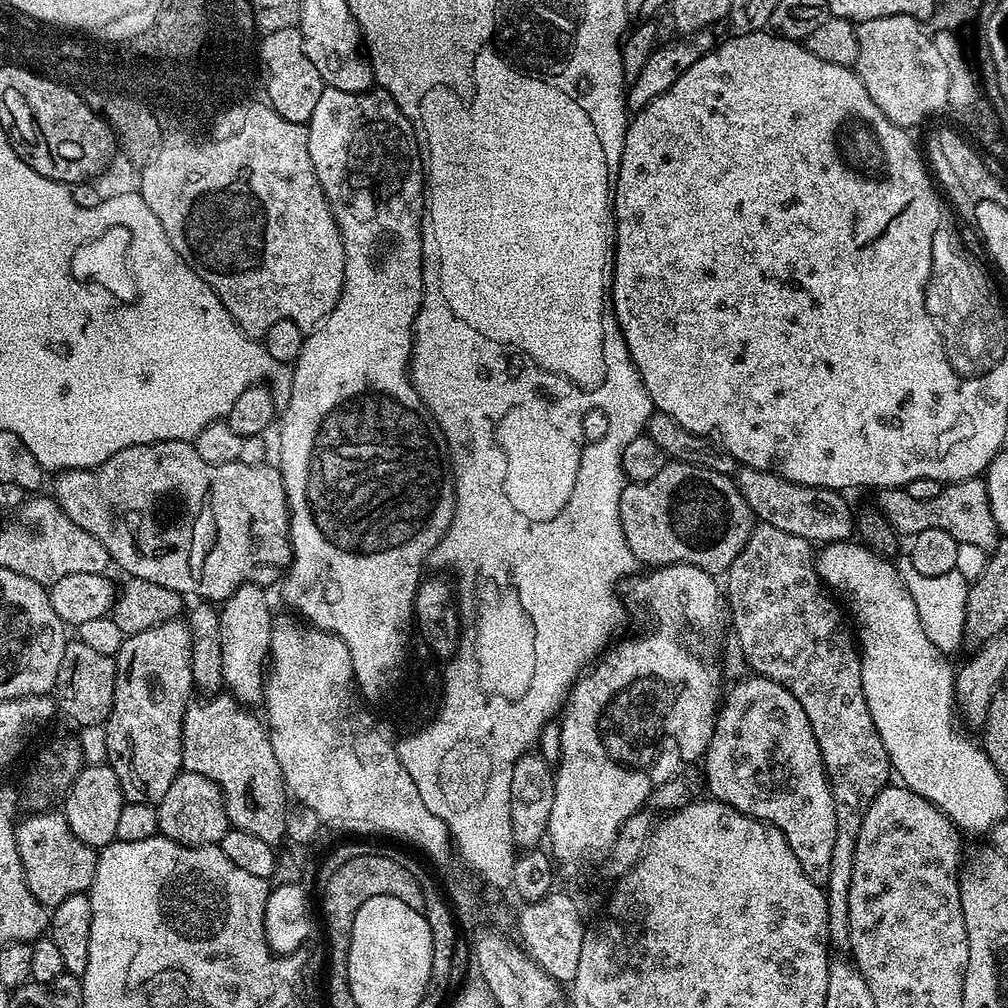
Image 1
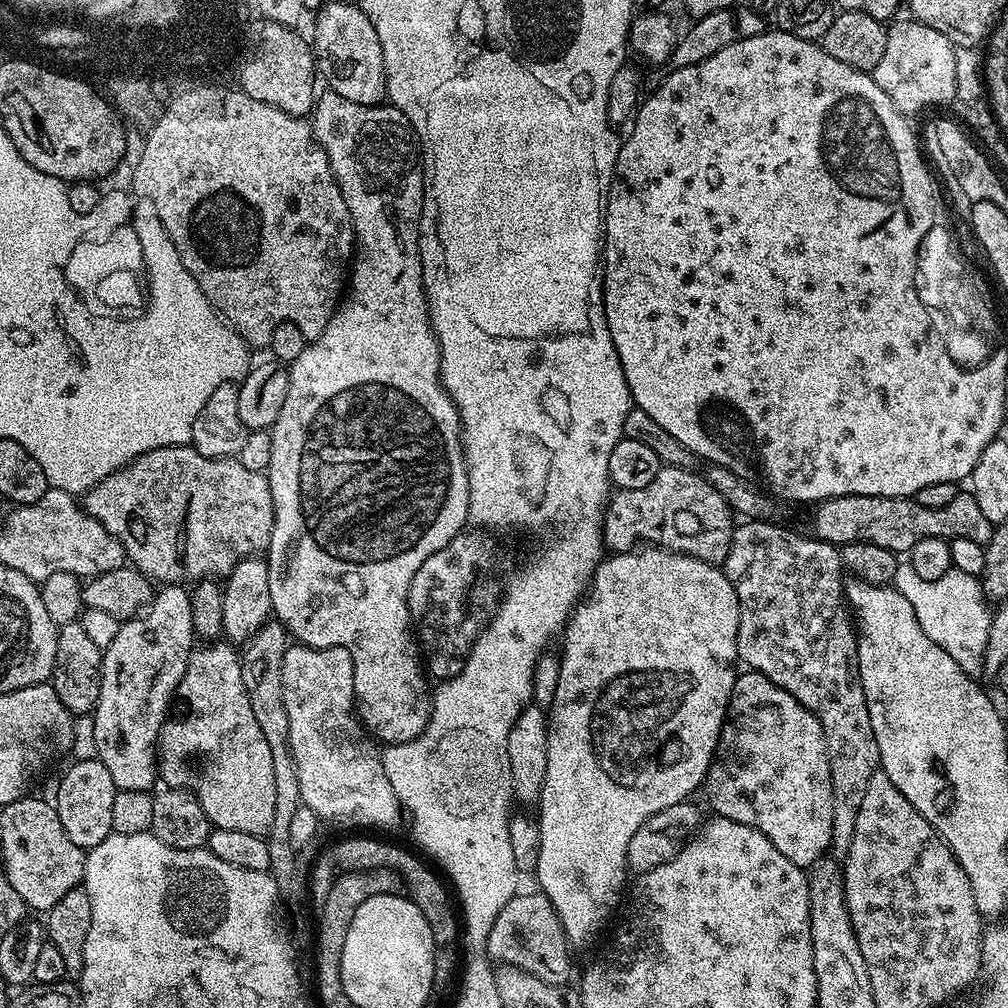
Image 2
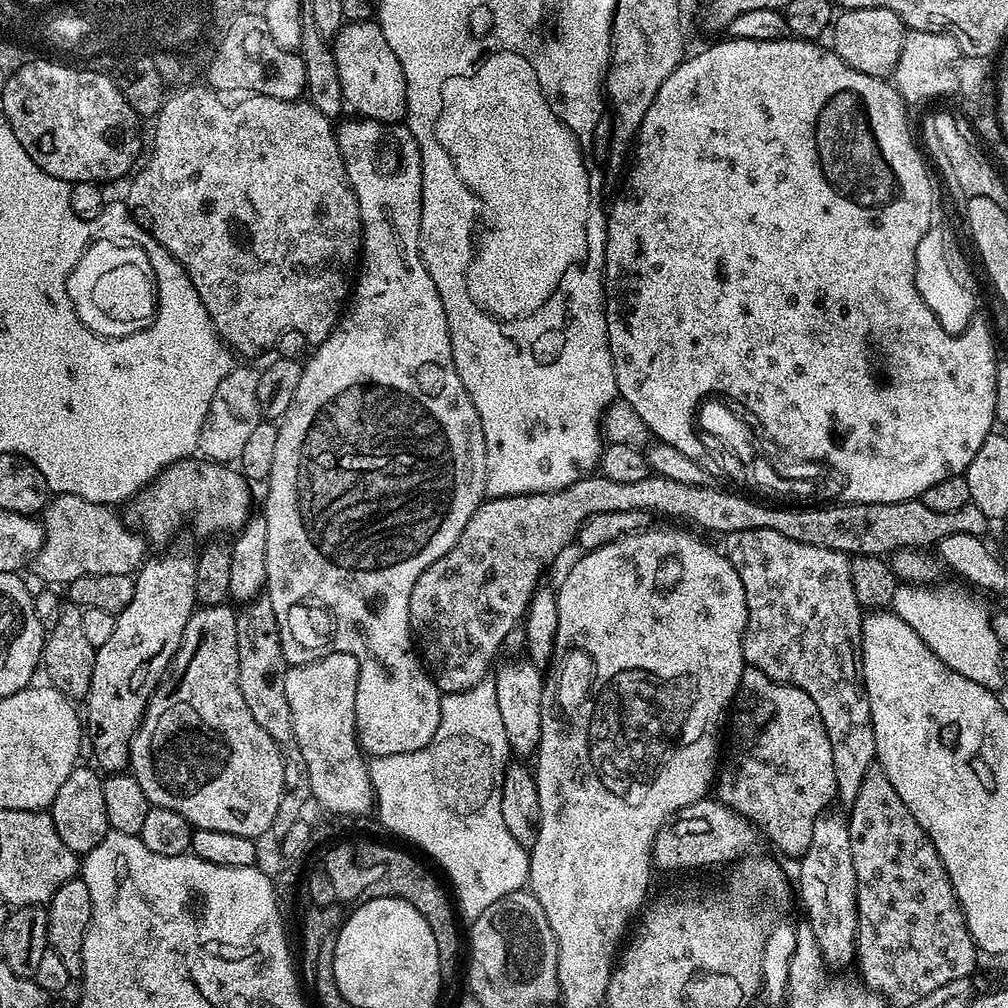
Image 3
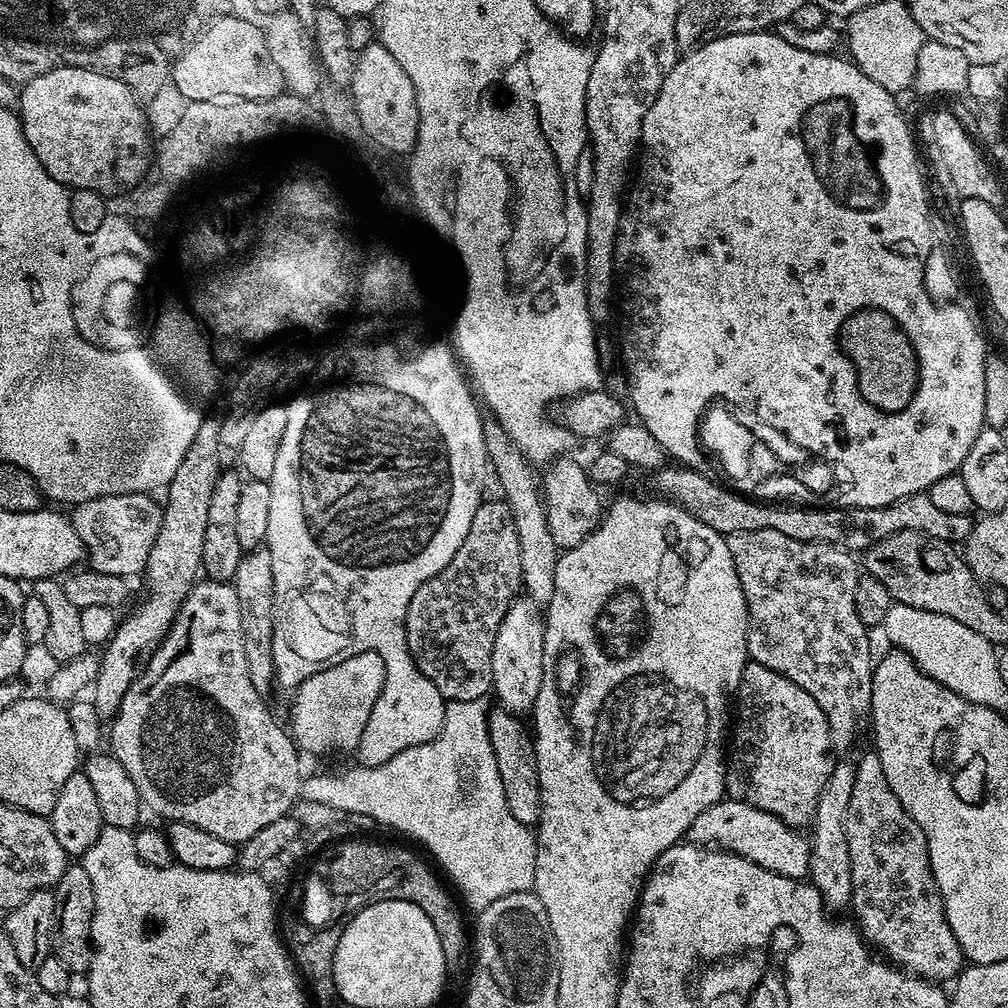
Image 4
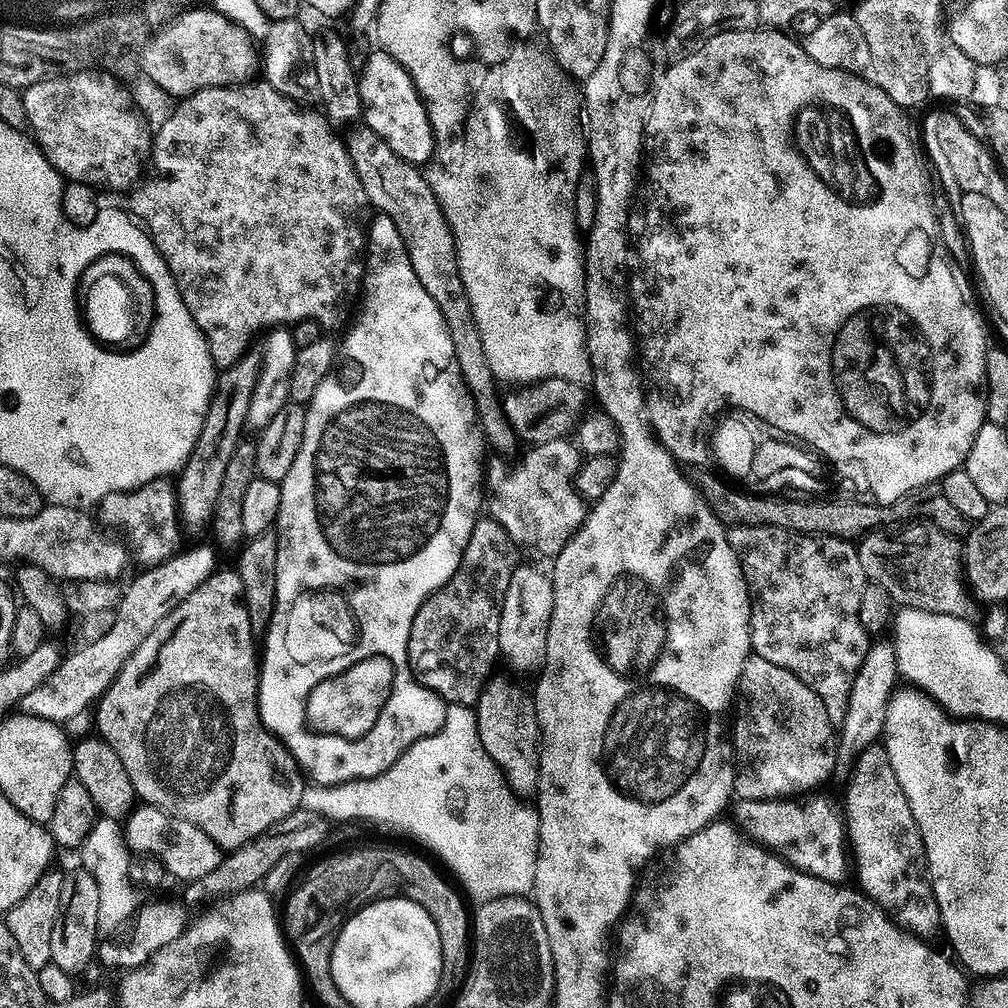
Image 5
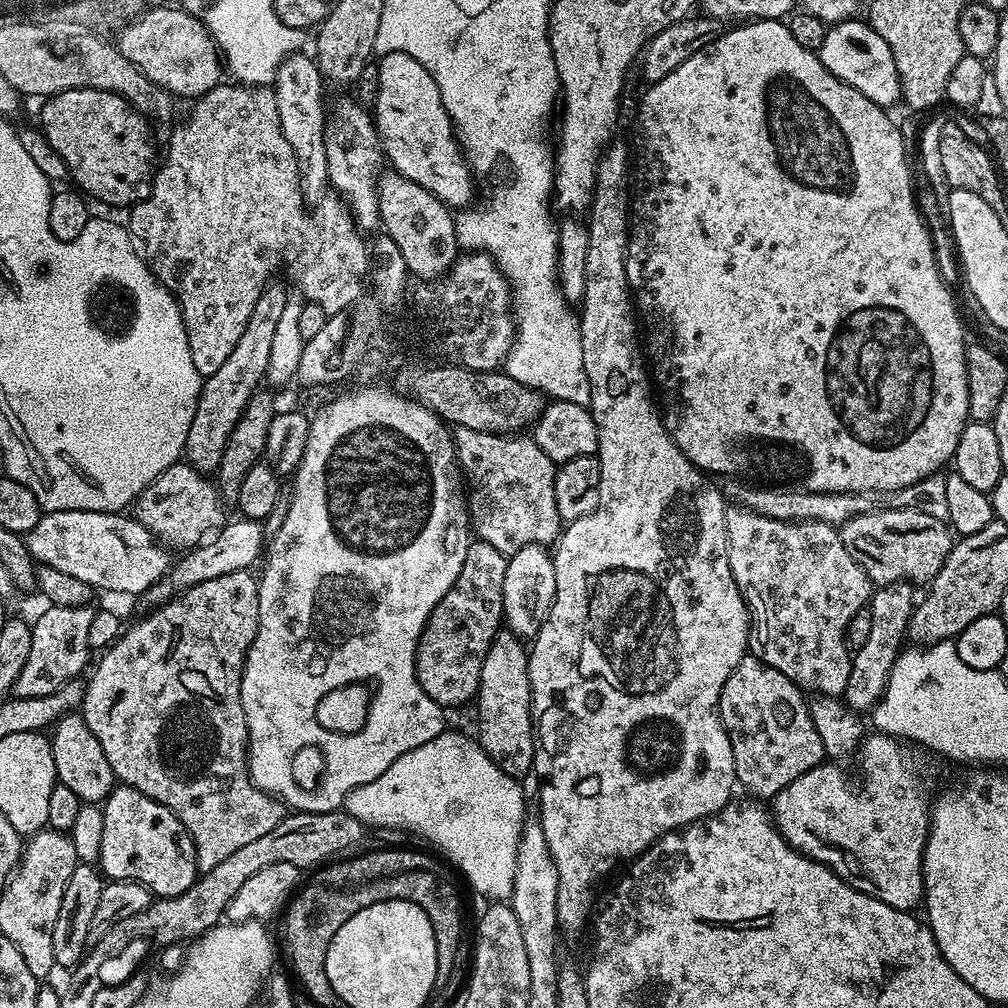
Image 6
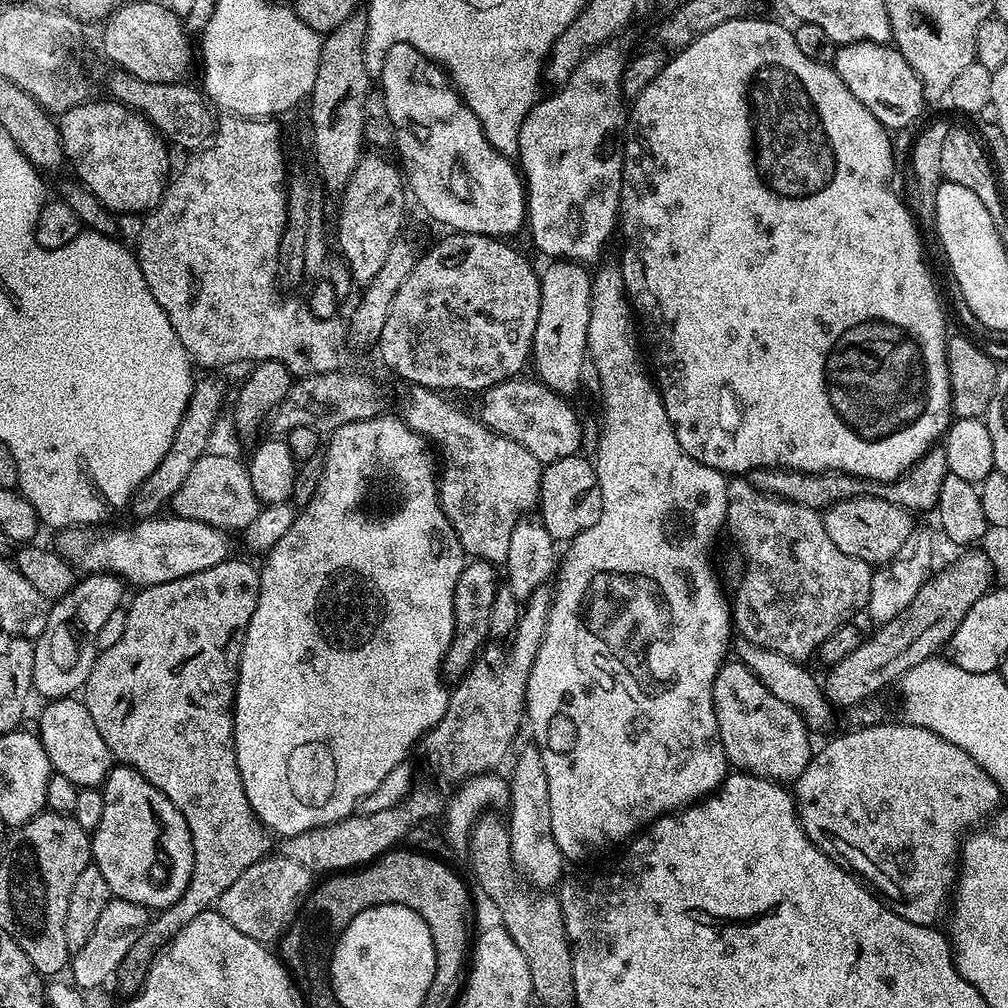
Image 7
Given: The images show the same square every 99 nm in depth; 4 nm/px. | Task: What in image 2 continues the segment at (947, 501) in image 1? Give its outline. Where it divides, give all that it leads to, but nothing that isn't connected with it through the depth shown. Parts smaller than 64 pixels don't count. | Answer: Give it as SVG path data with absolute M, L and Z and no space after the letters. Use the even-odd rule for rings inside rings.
M958 494L954 502L939 510L918 506L916 499L907 496L839 496L820 501L813 512L816 513L812 516L810 532L816 539L837 546L873 544L897 554L908 554L916 542L935 536L947 541L968 538L985 546L994 527L982 515L971 494Z

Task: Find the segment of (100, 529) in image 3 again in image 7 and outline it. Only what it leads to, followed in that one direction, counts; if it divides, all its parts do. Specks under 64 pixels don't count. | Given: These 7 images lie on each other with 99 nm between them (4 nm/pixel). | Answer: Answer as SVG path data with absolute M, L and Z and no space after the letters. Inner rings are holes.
M206 454L194 462L194 470L186 474L186 480L172 496L171 511L182 518L204 522L229 534L239 533L254 522L254 518L258 518L262 507L260 499L254 494L254 486L250 486L248 466L243 459L212 455Z

